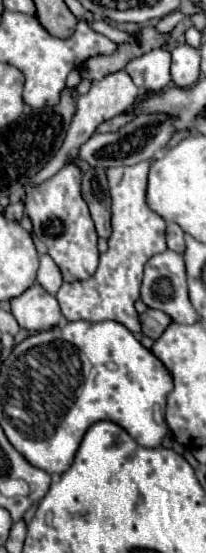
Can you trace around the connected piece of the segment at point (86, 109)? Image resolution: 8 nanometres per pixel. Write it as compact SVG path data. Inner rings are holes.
M117 71L117 73L113 73L113 75L103 77L101 81L95 81L95 83L91 85L89 93L85 93L85 95L81 95L81 97L77 99L77 109L75 109L73 121L71 121L71 125L69 125L65 143L63 143L61 149L55 153L47 165L45 165L35 177L31 178L29 182L35 184L42 183L49 179L49 177L55 175L67 162L67 156L70 151L79 149L85 141L89 141L89 139L95 135L97 127L99 127L103 121L109 121L109 119L113 119L115 115L127 111L127 109L135 103L137 95L139 95L139 89L133 85L131 77L129 77L125 71Z

